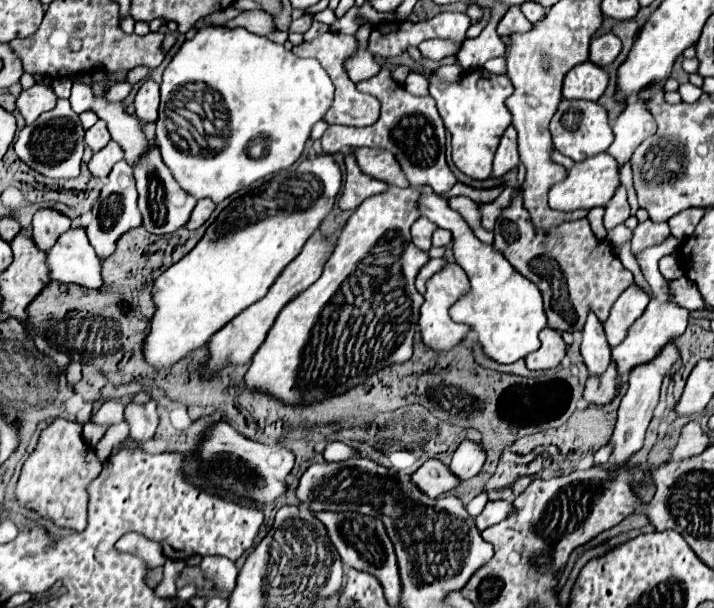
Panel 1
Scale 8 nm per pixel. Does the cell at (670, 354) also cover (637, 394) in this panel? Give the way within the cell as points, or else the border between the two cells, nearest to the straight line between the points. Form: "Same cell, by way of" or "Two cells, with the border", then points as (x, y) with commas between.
Same cell, by way of (649, 376)

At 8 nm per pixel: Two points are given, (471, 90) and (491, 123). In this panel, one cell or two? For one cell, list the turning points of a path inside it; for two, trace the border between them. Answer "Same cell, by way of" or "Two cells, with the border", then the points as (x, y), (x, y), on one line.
Same cell, by way of (483, 107)

